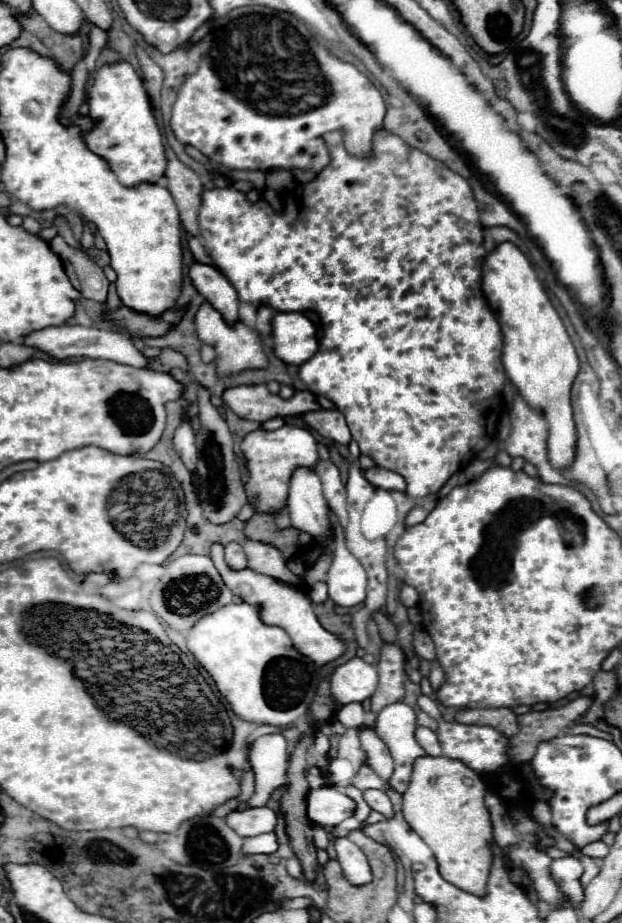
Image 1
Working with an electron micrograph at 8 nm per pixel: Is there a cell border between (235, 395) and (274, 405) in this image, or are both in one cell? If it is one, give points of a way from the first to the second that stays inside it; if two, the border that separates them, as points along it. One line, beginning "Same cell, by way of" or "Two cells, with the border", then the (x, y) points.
Same cell, by way of (273, 402)

